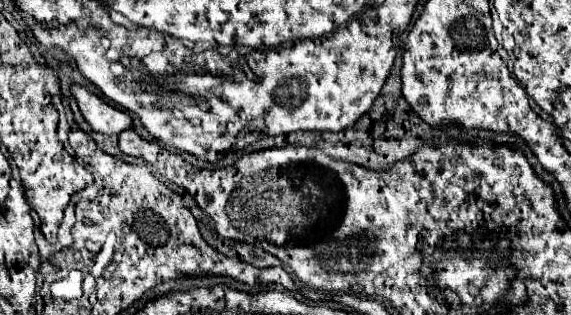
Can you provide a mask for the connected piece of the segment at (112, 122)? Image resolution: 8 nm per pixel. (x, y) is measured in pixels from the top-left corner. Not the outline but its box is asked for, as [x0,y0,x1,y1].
[72,85,134,135]

